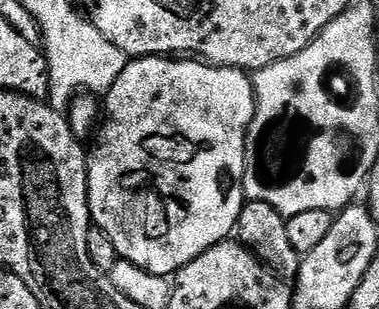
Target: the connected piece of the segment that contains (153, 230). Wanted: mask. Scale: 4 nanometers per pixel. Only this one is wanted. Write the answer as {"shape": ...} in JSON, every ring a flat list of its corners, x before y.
{"shape":[[158,56,155,58,135,58,128,62,115,84,103,98,103,121,96,135,97,147,87,154,89,163,89,217,115,244,118,259,135,264,155,276,169,278,176,275,191,260,203,252,226,241,236,231,240,212,247,203,243,176,245,175,245,145,249,135,249,125,257,111,257,97,253,91,252,77,244,70,230,66,210,66,204,60,190,60,185,56]]}

